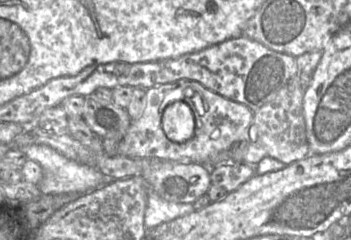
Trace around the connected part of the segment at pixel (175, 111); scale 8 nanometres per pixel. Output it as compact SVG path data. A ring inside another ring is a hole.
M183 101L171 103L163 111L161 125L169 140L184 143L194 135L195 119L193 112Z

